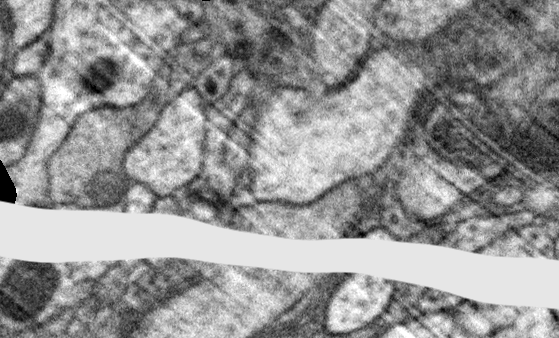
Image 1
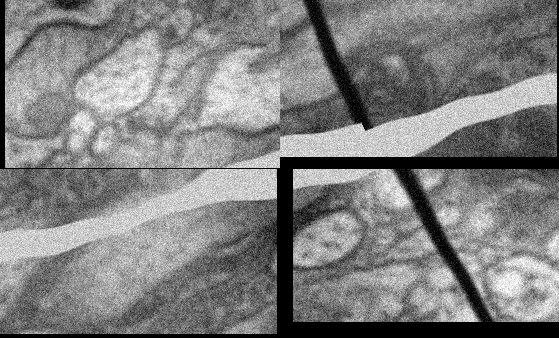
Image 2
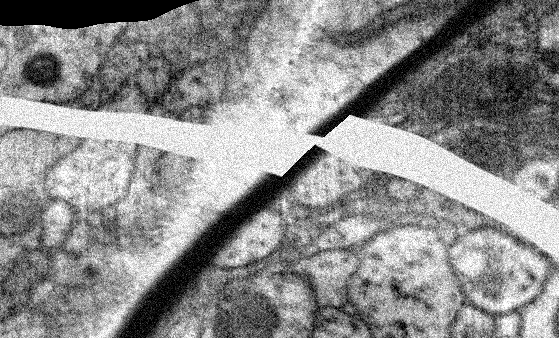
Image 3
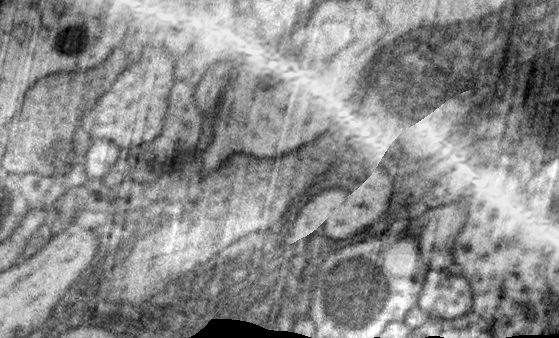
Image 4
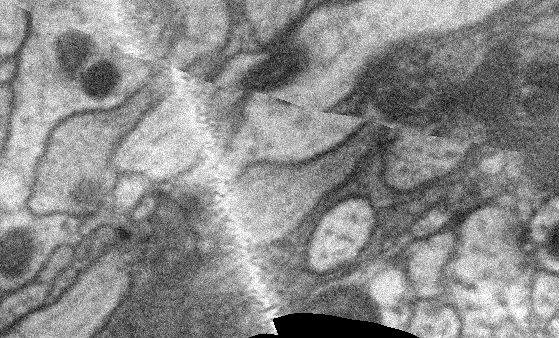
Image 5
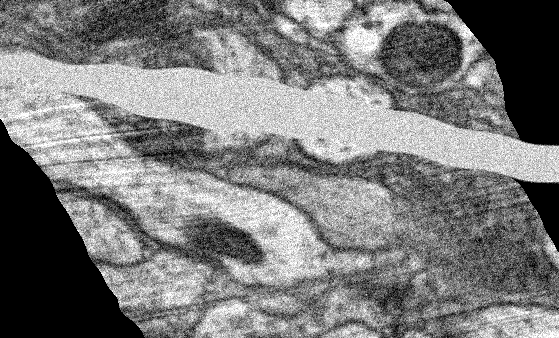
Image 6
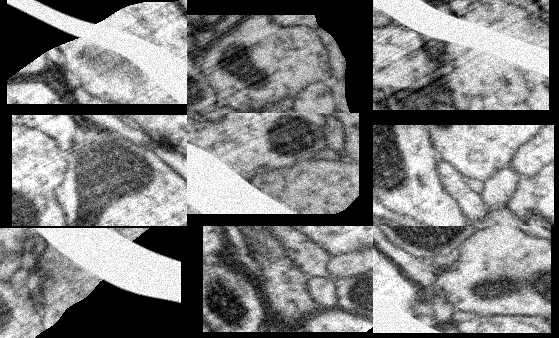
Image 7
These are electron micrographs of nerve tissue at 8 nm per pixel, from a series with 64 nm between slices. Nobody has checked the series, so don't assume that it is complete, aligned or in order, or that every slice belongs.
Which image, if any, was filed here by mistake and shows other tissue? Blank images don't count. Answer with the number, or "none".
7

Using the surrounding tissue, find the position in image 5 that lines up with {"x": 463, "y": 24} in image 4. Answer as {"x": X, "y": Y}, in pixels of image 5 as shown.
{"x": 454, "y": 29}

